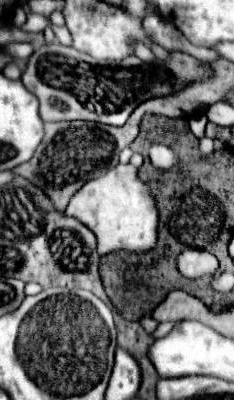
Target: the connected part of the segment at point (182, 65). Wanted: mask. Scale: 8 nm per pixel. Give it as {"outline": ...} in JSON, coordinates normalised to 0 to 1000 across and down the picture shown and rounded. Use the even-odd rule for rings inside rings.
{"outline":[[[226,105],[167,115],[98,180],[98,210],[167,245],[167,285],[184,305],[380,300],[466,315],[526,315],[560,280],[611,255],[679,240],[774,230],[799,210],[910,190],[893,155],[842,150],[791,130],[722,130],[722,145],[611,155],[585,140],[526,150],[406,150],[303,115]]]}

